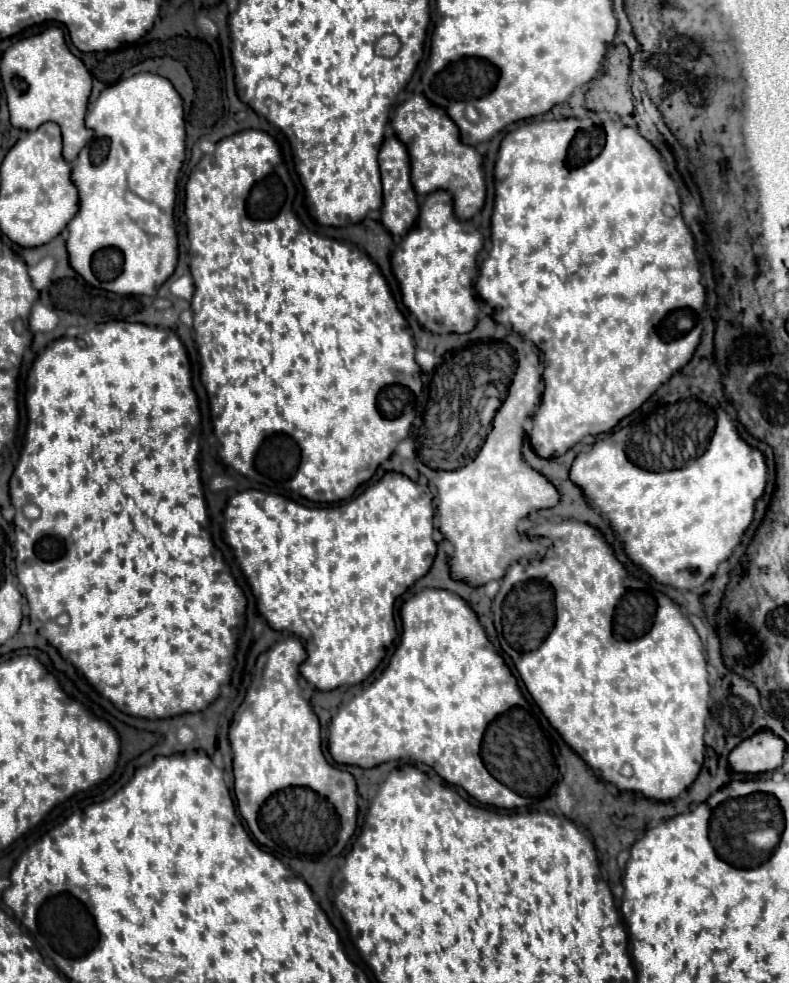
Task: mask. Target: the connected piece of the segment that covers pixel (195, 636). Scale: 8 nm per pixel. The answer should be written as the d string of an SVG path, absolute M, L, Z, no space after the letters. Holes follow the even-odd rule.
M106 322L106 324L98 324L96 328L88 330L82 336L78 338L60 338L60 340L54 340L32 364L30 368L30 374L28 374L28 380L26 380L26 410L28 410L28 426L26 426L26 444L22 448L22 454L20 454L20 460L12 472L12 478L10 478L10 502L14 508L22 508L26 502L32 502L40 508L40 518L28 522L26 518L18 518L16 520L16 542L14 542L14 548L16 548L16 576L20 580L20 586L24 588L24 596L28 600L28 618L32 622L37 622L39 627L43 628L44 622L46 626L46 640L50 646L54 646L60 656L64 660L68 660L78 672L84 674L84 678L88 680L88 684L92 684L104 698L108 698L120 712L124 714L130 714L130 716L140 716L140 718L148 718L148 720L156 720L156 718L170 718L170 716L178 716L178 714L186 714L186 712L198 712L198 710L204 710L208 708L208 704L218 696L218 690L224 682L230 680L230 674L232 674L232 658L234 658L234 650L236 650L236 634L238 630L244 628L244 606L246 606L246 598L242 594L242 590L236 586L232 574L230 574L230 568L224 564L222 560L222 554L214 548L212 540L210 540L210 534L204 532L202 524L204 524L204 518L206 518L206 504L204 504L204 494L200 492L200 470L198 470L198 462L196 462L196 454L198 454L198 442L196 442L196 428L200 426L200 414L198 414L198 402L196 402L196 394L192 390L192 384L190 384L190 370L186 368L186 362L188 362L188 356L186 356L186 350L184 350L184 344L180 342L178 336L174 336L172 332L168 330L156 330L156 328L150 328L146 324L138 324L138 322ZM220 614L238 614L238 624L236 620L224 620Z

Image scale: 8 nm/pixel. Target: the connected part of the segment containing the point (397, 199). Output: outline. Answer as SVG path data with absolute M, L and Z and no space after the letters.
M388 130L384 144L378 154L378 164L380 164L380 174L382 174L382 188L384 188L384 206L382 206L382 226L392 234L392 236L404 236L416 222L418 216L418 200L416 192L410 182L410 162L408 162L408 152L406 146Z

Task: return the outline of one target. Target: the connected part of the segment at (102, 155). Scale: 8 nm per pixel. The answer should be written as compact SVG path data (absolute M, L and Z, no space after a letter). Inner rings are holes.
M134 74L130 78L122 79L118 84L108 85L106 90L102 90L102 94L98 96L92 112L86 116L86 128L90 128L94 132L92 142L78 154L76 162L72 164L72 182L78 190L78 212L76 216L68 222L68 240L66 240L66 252L68 252L68 260L74 272L78 272L90 286L94 288L102 288L102 290L110 290L114 294L150 294L154 296L156 290L172 276L176 260L178 260L178 240L176 240L176 230L174 230L174 202L176 202L176 178L184 160L184 142L186 142L186 130L184 130L184 114L182 114L182 98L178 96L178 92L174 90L174 86L156 74ZM102 250L118 250L122 254L122 266L120 272L108 272L108 270L100 270L100 274L94 268L94 260Z

